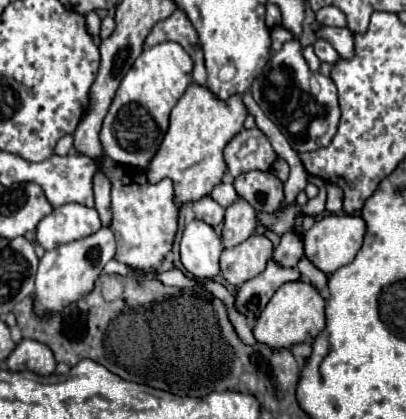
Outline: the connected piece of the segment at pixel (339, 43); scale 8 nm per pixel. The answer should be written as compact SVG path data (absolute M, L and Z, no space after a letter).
M318 27L316 35L330 41L342 59L350 59L354 55L354 43L352 43L350 29L346 29L346 27Z

